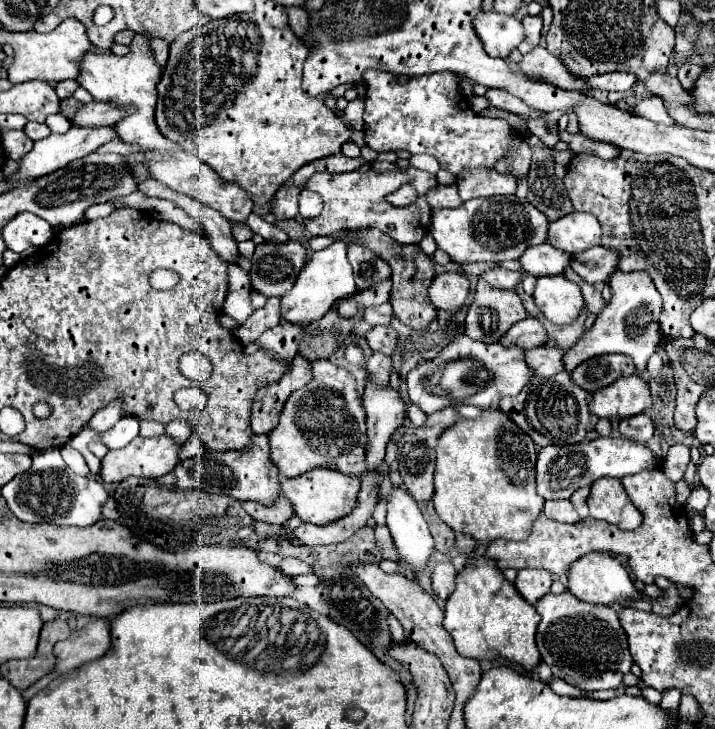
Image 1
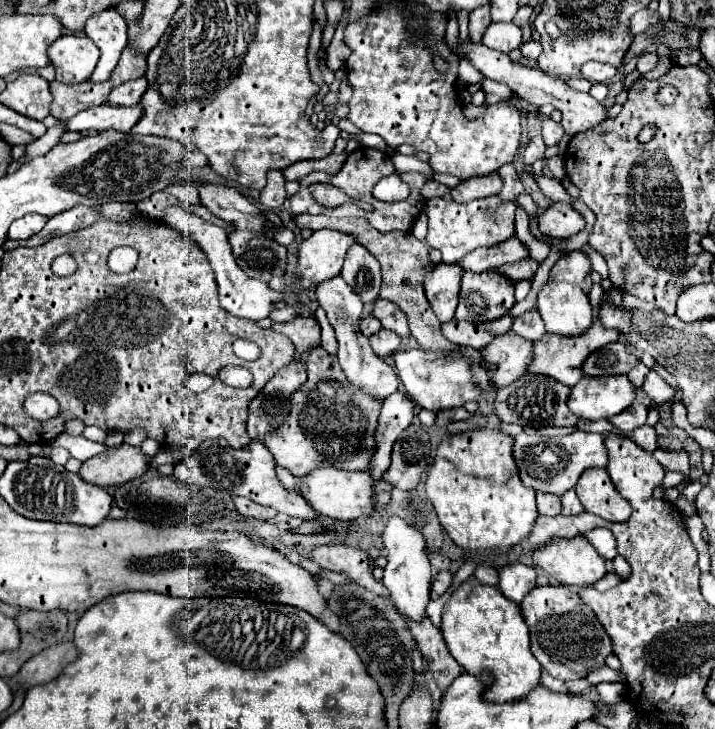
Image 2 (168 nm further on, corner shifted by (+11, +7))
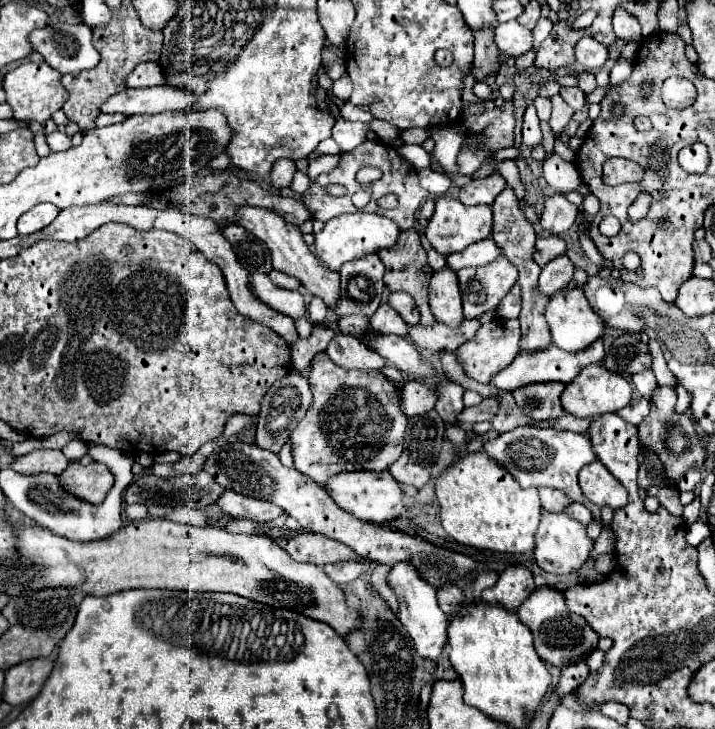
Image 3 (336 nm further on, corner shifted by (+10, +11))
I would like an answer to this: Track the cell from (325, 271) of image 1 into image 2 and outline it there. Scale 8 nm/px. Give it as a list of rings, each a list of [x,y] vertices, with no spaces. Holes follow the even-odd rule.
[[[321,229],[315,231],[309,239],[299,245],[299,265],[297,273],[301,275],[301,287],[309,289],[325,279],[333,279],[341,273],[341,265],[349,245],[357,239],[349,233]]]

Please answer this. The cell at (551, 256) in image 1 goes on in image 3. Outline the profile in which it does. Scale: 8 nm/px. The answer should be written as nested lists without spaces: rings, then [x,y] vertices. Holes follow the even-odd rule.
[[[488,237],[486,241],[478,241],[470,247],[466,247],[460,253],[452,253],[446,257],[448,267],[454,271],[460,271],[464,267],[482,267],[486,263],[492,263],[494,259],[498,259],[502,255],[502,249],[496,245],[496,241],[492,237]]]

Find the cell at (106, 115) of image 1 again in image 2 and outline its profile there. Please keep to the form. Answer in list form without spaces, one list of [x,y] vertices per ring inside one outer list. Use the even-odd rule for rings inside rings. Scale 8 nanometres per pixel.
[[[139,77],[139,79],[133,79],[133,81],[125,81],[121,83],[119,87],[115,87],[107,99],[107,103],[111,105],[135,105],[141,101],[141,95],[145,93],[147,89],[147,81],[145,77]]]

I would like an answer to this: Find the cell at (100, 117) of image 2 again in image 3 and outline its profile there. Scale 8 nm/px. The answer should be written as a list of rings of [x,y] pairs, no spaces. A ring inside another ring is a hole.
[[[158,85],[150,89],[124,89],[102,103],[100,113],[122,113],[122,115],[156,115],[164,111],[186,109],[194,101],[190,93]]]

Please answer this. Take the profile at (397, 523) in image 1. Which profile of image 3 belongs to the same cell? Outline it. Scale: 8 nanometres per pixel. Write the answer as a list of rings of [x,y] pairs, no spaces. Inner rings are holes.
[[[400,561],[396,563],[388,575],[386,575],[388,587],[394,591],[394,595],[398,597],[398,617],[402,621],[402,625],[406,627],[406,631],[410,633],[414,647],[420,655],[436,659],[446,643],[446,627],[448,627],[448,619],[444,615],[444,611],[438,607],[436,603],[436,591],[434,587],[422,579],[422,575],[416,571],[414,565],[410,565],[410,561]]]

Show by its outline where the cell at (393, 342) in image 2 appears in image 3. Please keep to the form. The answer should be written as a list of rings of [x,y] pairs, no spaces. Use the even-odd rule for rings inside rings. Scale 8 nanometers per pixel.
[[[382,303],[378,311],[370,317],[370,327],[378,335],[398,335],[398,337],[408,335],[408,327],[404,325],[402,317],[394,313],[394,309],[390,309],[386,303]]]

